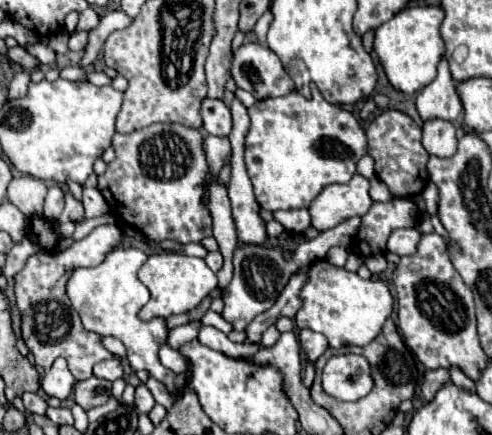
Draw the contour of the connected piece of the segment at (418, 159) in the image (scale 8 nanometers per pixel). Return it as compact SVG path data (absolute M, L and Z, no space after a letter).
M387 108L367 126L369 156L375 160L375 174L389 186L389 192L397 198L409 198L423 192L429 182L427 150L421 144L421 128L401 110Z

